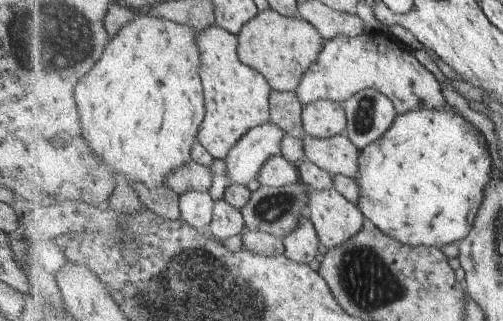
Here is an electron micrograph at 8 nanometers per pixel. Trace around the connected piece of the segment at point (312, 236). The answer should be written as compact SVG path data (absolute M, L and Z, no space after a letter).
M303 215L298 227L284 240L284 255L298 263L311 264L319 253L320 238L310 217Z

